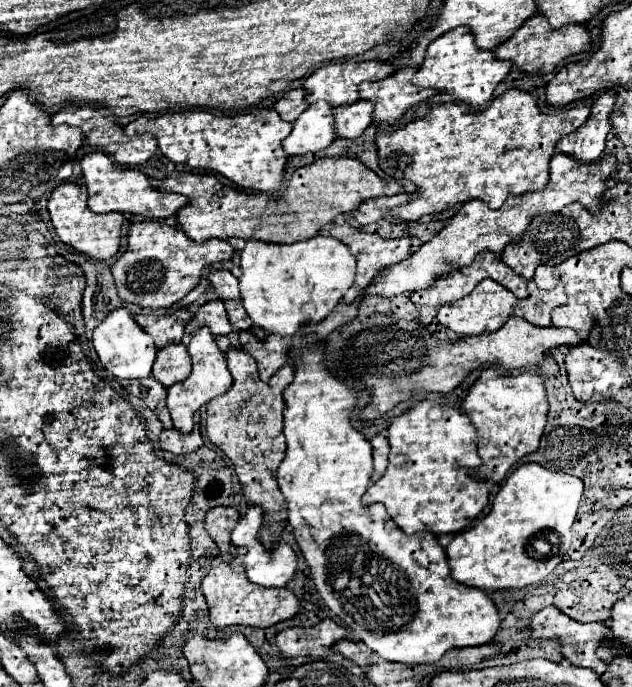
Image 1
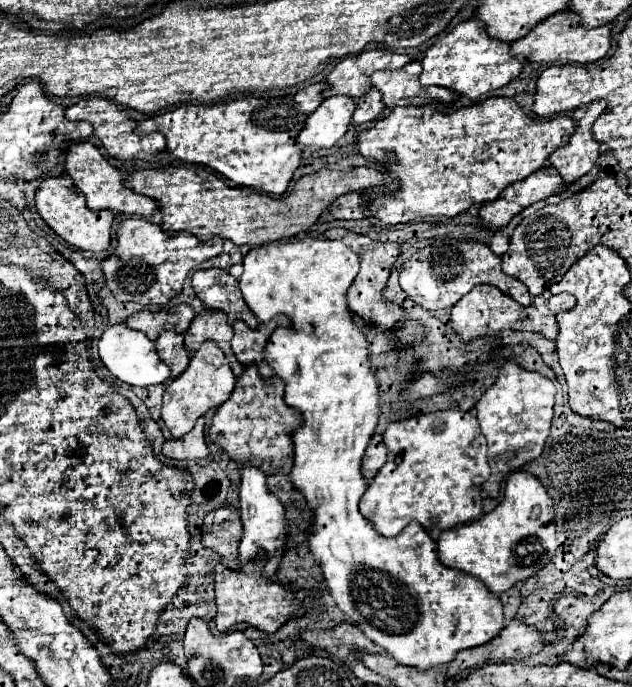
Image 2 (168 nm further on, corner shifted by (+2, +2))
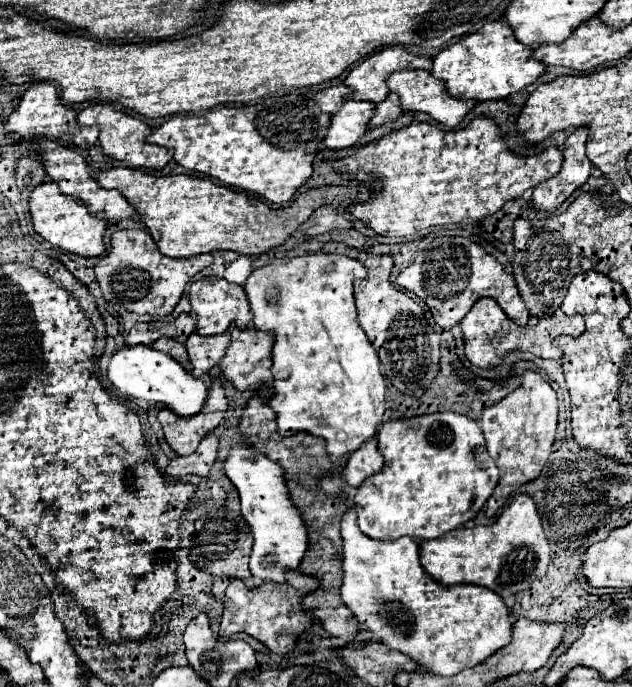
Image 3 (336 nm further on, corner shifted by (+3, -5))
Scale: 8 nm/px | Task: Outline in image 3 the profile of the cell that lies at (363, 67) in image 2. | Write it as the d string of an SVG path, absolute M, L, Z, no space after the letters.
M400 46L384 48L372 56L368 56L364 62L360 62L350 76L344 80L348 88L352 88L354 100L370 100L380 102L388 96L386 80L392 72L404 70L404 68L432 68L432 58L412 54Z

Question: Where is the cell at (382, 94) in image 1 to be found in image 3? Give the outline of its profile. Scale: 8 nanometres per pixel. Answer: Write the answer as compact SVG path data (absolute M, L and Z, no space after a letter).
M406 69L404 72L392 74L392 92L400 96L404 110L418 110L430 114L436 122L454 128L462 122L462 118L476 106L476 100L456 100L454 96L448 96L444 92L444 82L436 80L428 70Z

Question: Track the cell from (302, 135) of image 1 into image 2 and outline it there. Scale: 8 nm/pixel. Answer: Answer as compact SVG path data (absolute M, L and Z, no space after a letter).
M345 95L327 97L305 121L297 147L333 147L349 129L355 101Z

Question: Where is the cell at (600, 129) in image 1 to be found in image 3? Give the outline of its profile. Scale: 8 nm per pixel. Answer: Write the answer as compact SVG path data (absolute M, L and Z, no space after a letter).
M576 128L566 138L562 150L564 162L560 172L554 178L538 184L532 192L528 204L534 210L546 210L546 212L558 210L562 202L570 198L588 180L592 164L586 160L586 136L588 136L586 128Z

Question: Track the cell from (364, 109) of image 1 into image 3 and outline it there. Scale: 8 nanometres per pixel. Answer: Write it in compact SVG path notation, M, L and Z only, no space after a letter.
M390 92L388 98L376 106L376 114L370 120L370 124L372 124L372 128L376 128L376 126L382 126L382 124L398 120L402 114L404 114L404 110L400 106L400 98L394 92Z

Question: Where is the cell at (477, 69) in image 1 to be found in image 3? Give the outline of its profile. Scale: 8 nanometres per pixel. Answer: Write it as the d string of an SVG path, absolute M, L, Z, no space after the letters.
M498 20L442 50L434 58L432 76L444 80L448 92L458 100L498 100L534 84L544 72L546 64L532 58L532 48L516 40L506 20Z

